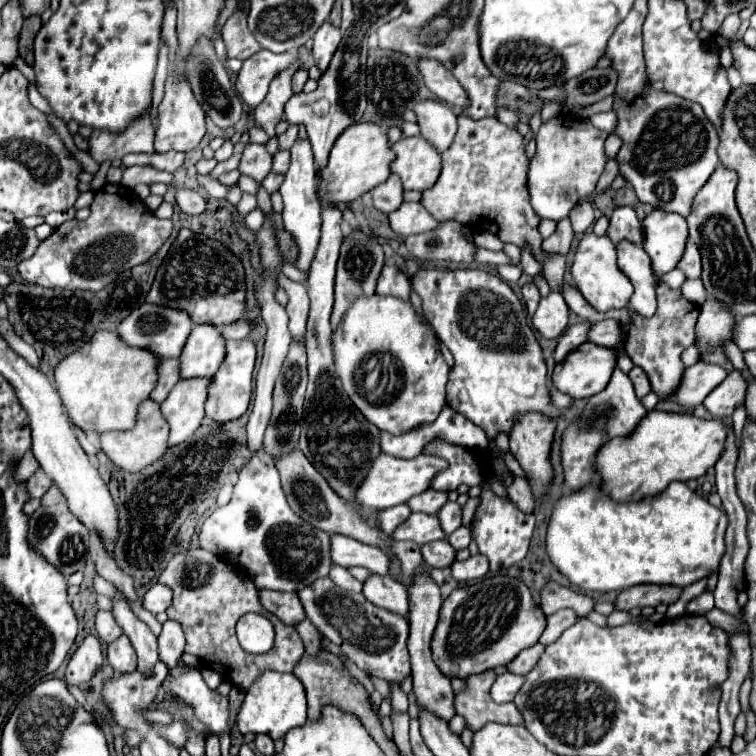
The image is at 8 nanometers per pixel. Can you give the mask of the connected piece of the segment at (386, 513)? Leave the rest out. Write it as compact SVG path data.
M399 504L399 506L393 506L393 508L385 508L381 512L373 512L369 514L369 520L379 520L381 524L381 530L391 536L399 524L403 524L407 518L411 516L411 508L407 504Z

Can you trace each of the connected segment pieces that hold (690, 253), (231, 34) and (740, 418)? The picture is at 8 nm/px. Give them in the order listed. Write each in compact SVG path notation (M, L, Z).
M691 240L687 242L685 254L683 254L677 268L681 268L687 274L687 278L699 278L701 276L701 256L699 256L697 246Z
M235 12L223 26L223 40L227 46L229 58L247 60L251 54L259 52L259 46L255 44L255 38L251 36L247 28L247 14Z
M742 404L736 408L735 412L732 415L733 429L734 434L736 436L736 444L738 449L740 448L741 445L741 434L743 431L745 420L746 420L746 409L745 405Z

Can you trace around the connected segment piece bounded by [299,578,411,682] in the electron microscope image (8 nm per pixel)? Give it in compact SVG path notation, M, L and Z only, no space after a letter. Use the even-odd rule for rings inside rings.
M331 578L315 580L315 584L303 588L299 598L305 606L307 618L315 624L315 628L327 636L333 644L337 644L351 662L355 662L365 674L377 676L383 680L401 682L411 674L409 668L409 652L407 652L407 636L409 636L409 620L397 616L395 612L387 612L369 600L363 594L339 590Z

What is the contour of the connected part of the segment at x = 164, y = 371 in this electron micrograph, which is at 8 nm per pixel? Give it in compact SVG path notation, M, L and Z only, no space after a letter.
M161 360L157 364L157 370L159 370L159 380L157 380L155 392L151 392L149 398L161 404L171 392L171 388L179 382L179 360Z

